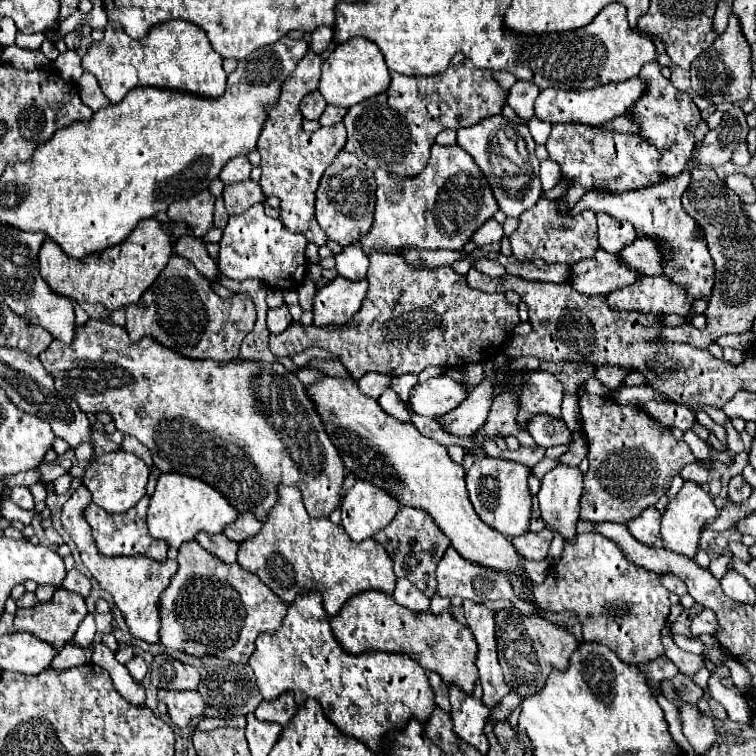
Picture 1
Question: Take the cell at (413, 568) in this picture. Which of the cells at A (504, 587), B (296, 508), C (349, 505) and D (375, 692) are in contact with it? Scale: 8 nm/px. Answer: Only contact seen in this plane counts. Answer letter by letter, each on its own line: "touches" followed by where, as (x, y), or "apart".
A: touches (436, 567)
B: touches (388, 555)
C: touches (388, 523)
D: apart

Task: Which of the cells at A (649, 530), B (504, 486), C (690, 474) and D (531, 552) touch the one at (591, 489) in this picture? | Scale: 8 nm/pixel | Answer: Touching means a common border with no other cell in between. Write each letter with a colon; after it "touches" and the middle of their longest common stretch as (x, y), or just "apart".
A: touches (640, 513)
B: apart
C: touches (688, 463)
D: apart

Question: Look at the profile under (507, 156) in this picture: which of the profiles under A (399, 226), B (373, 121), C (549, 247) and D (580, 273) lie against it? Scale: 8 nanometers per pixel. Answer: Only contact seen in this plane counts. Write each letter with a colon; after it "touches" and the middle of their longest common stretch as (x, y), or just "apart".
A: touches (481, 171)
B: touches (478, 122)
C: touches (530, 207)
D: apart

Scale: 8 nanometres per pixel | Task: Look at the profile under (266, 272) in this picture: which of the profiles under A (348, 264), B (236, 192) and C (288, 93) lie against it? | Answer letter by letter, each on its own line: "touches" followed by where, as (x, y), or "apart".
A: apart
B: touches (247, 207)
C: touches (292, 231)

